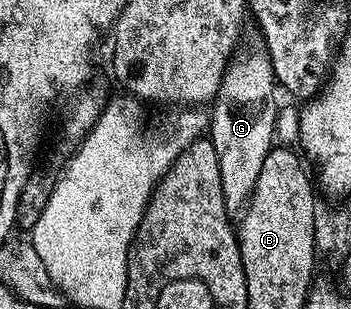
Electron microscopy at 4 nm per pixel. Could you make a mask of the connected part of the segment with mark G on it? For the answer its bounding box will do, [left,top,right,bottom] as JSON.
[210,43,278,214]

